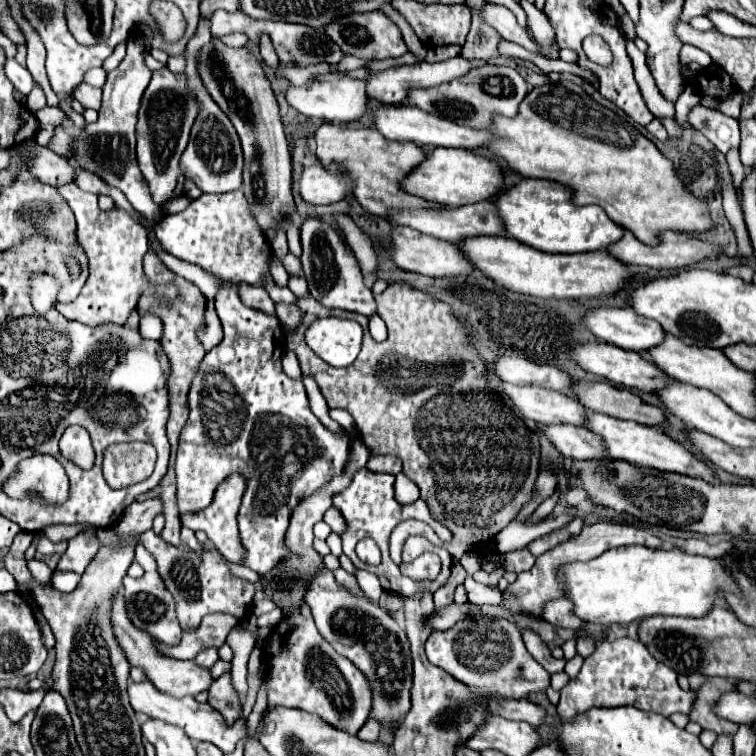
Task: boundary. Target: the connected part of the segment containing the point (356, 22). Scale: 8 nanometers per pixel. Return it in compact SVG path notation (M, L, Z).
M368 12L368 14L356 14L348 18L340 18L332 26L328 26L326 34L332 38L334 44L340 46L344 54L352 54L364 60L374 60L374 58L398 58L408 52L400 28L384 14L384 12Z

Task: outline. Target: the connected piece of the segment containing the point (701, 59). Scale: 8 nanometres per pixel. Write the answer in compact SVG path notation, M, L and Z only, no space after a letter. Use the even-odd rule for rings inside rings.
M682 46L680 52L680 64L686 68L690 62L698 62L702 66L710 66L710 56L706 52L702 52L696 46Z

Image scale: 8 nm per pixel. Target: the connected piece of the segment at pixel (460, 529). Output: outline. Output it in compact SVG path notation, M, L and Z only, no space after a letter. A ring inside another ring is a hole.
M392 282L378 296L376 304L380 318L388 326L386 342L372 340L364 316L338 308L324 308L310 294L300 296L296 298L296 306L302 312L302 322L286 336L286 346L298 356L302 374L316 380L328 406L344 408L354 416L356 428L372 454L394 454L402 458L404 474L418 484L422 500L428 502L432 516L452 532L452 540L444 546L454 558L460 558L506 528L518 516L522 506L532 500L540 470L538 434L530 430L524 420L504 404L502 396L488 386L488 368L472 346L472 328L460 322L446 302L408 286L406 282ZM324 316L356 320L364 328L362 350L346 368L332 368L324 360L316 360L316 354L304 342L304 330L316 318Z

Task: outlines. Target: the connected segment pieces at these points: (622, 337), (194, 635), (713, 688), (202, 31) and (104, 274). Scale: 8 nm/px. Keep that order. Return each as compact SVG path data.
M596 308L586 314L586 326L596 338L624 350L646 352L664 342L664 328L630 308Z
M208 614L194 632L182 636L180 646L156 646L162 654L168 654L172 658L192 660L200 650L206 650L210 646L220 648L236 624L238 620L232 614Z
M706 678L702 682L702 686L696 690L696 698L690 710L690 720L698 722L704 730L712 730L716 734L728 734L732 736L738 730L736 722L724 720L720 716L714 714L714 706L720 700L722 694L738 690L734 680L726 680L726 678Z
M202 22L198 26L198 30L196 30L196 36L186 46L186 78L188 78L188 88L192 90L196 100L200 102L200 112L198 112L196 122L192 126L190 142L188 142L188 148L182 154L180 166L182 166L184 176L192 178L202 192L222 194L222 192L238 190L240 184L242 184L242 148L240 148L240 140L238 140L238 134L236 134L232 122L218 108L218 104L210 98L210 94L204 88L204 84L202 84L200 76L198 76L198 70L196 70L198 52L200 52L200 48L206 42L210 42L210 38L212 36L210 36L210 30L208 30L208 22Z
M68 184L58 190L76 216L78 244L84 248L90 268L90 276L78 298L70 304L60 304L58 310L68 320L76 320L88 326L100 326L108 322L126 324L130 310L138 304L142 290L148 286L148 280L144 278L142 270L142 256L148 252L144 226L134 222L120 208L102 212L98 208L98 196L80 190L76 184Z

